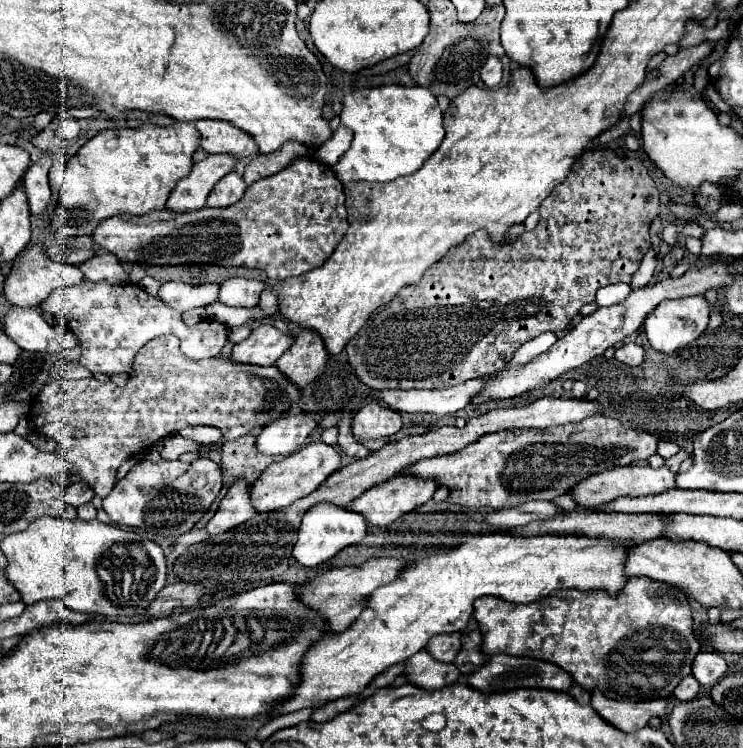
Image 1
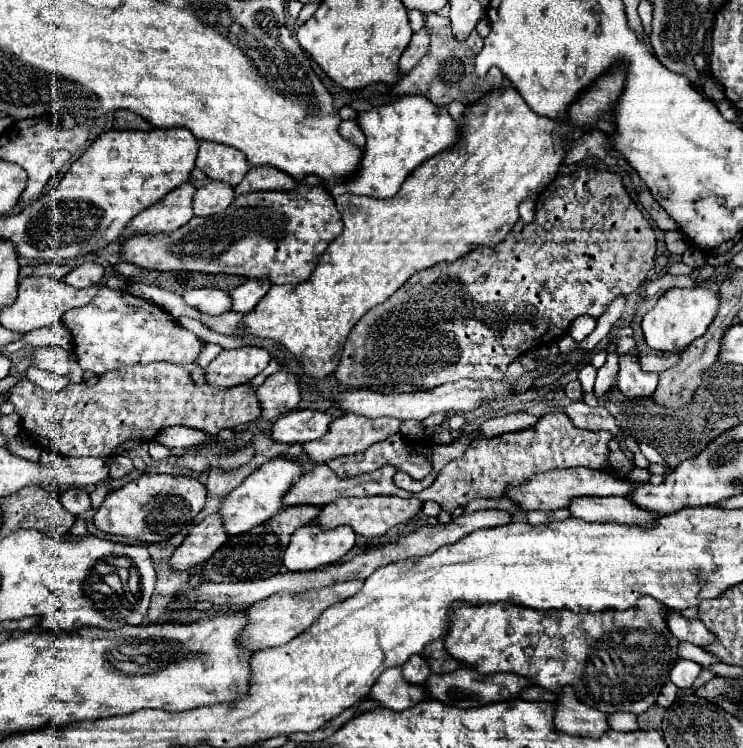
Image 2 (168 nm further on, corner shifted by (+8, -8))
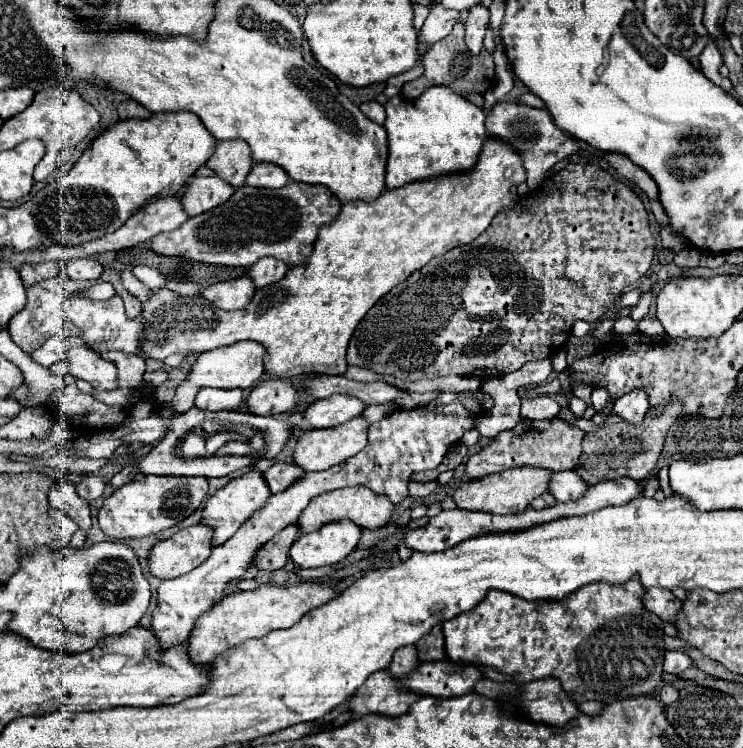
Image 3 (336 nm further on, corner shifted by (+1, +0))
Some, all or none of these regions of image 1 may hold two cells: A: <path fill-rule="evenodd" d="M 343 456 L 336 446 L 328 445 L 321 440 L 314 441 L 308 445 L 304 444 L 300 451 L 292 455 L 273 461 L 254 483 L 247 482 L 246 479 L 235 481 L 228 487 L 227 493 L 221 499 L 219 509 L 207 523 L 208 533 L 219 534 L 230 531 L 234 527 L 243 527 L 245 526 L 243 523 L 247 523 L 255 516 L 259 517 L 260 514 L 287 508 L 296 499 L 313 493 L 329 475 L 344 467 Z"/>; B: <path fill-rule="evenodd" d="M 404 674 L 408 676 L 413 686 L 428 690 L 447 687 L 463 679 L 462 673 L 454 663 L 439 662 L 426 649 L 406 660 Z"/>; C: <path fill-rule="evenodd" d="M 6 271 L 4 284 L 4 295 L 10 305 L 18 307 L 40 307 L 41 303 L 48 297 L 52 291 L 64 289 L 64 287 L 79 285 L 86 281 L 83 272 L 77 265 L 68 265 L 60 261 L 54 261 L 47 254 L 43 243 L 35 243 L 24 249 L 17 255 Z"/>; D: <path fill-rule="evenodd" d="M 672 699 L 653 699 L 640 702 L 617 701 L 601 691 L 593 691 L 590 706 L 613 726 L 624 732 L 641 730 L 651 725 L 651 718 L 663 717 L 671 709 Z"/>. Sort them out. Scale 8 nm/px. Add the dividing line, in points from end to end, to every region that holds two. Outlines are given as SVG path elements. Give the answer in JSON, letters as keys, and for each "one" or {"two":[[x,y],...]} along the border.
{"A":{"two":[[252,483],[250,485],[251,505],[260,513]]},"B":"one","C":"one","D":"one"}

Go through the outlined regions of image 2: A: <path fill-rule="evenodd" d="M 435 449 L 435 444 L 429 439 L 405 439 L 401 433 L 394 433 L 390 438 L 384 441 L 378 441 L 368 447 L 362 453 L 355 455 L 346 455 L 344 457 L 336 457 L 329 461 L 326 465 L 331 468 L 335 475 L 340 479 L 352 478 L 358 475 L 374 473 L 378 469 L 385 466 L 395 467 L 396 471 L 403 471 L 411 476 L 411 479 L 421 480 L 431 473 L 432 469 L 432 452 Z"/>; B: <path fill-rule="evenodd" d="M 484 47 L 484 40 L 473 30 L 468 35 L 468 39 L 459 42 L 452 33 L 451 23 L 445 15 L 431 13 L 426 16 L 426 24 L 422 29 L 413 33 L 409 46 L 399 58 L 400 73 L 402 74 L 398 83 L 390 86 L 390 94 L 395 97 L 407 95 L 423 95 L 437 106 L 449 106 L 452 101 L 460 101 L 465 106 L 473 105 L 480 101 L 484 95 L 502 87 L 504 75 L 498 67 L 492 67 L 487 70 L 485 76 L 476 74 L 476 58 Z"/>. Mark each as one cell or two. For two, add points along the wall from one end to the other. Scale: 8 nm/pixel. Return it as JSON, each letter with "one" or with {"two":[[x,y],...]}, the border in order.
{"A":"one","B":{"two":[[425,24],[429,31],[428,50],[414,66],[402,74]]}}

